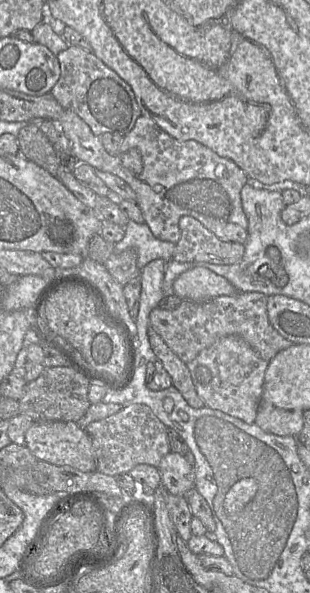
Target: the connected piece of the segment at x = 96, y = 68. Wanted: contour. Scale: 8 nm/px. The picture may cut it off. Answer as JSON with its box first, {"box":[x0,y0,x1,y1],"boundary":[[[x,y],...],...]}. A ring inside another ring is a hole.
{"box":[50,45,141,135],"boundary":[[[71,45],[57,55],[60,77],[50,93],[65,110],[73,110],[94,135],[126,135],[135,125],[141,110],[130,85],[105,65],[93,52]]]}

